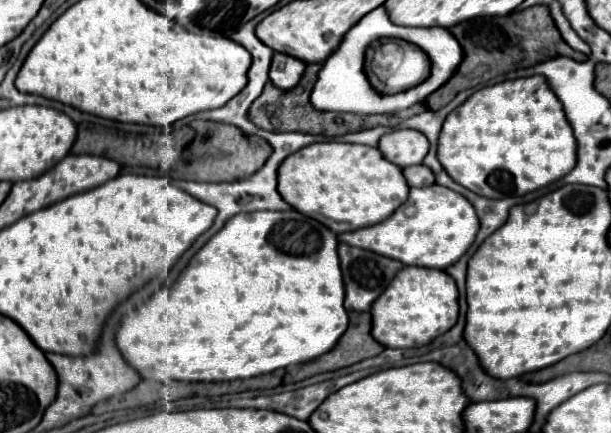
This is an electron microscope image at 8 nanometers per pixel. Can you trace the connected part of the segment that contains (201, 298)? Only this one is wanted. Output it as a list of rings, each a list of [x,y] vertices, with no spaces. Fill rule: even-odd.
[[[295,209],[239,213],[203,245],[173,287],[163,287],[133,315],[123,317],[117,347],[143,379],[161,383],[169,379],[233,381],[307,363],[331,351],[347,329],[337,245],[331,229]]]

